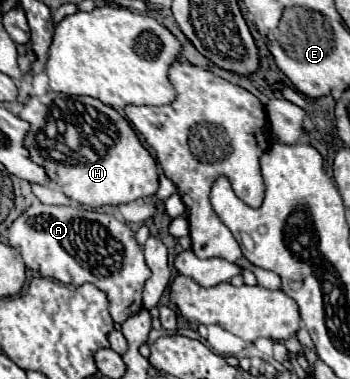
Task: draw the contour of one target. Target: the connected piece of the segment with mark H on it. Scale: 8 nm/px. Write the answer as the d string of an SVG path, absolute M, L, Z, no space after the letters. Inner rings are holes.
M51 91L45 97L33 97L33 101L27 101L23 111L19 113L21 119L31 123L31 129L27 133L25 145L31 153L31 159L39 165L45 165L49 177L61 185L67 197L75 199L77 203L83 205L121 205L121 203L131 203L141 197L151 197L157 193L159 181L157 181L157 163L151 157L151 153L143 147L139 141L137 133L133 131L131 123L119 115L113 107L101 103L99 99L93 97L67 97L63 93ZM65 113L75 113L71 119L65 117ZM77 129L79 141L69 139L69 133Z

